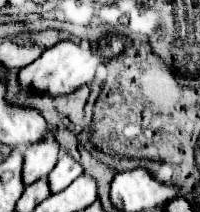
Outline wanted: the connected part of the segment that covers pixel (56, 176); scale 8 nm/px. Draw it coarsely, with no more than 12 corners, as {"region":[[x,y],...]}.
{"region":[[70,153],[60,155],[48,175],[52,193],[66,189],[82,167]]}

